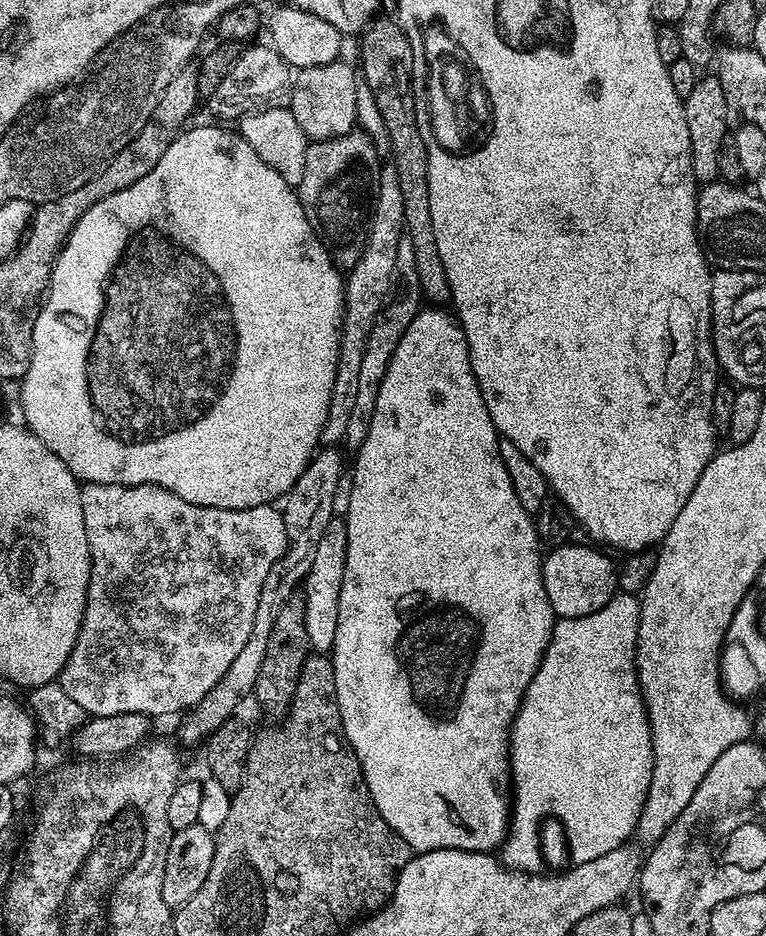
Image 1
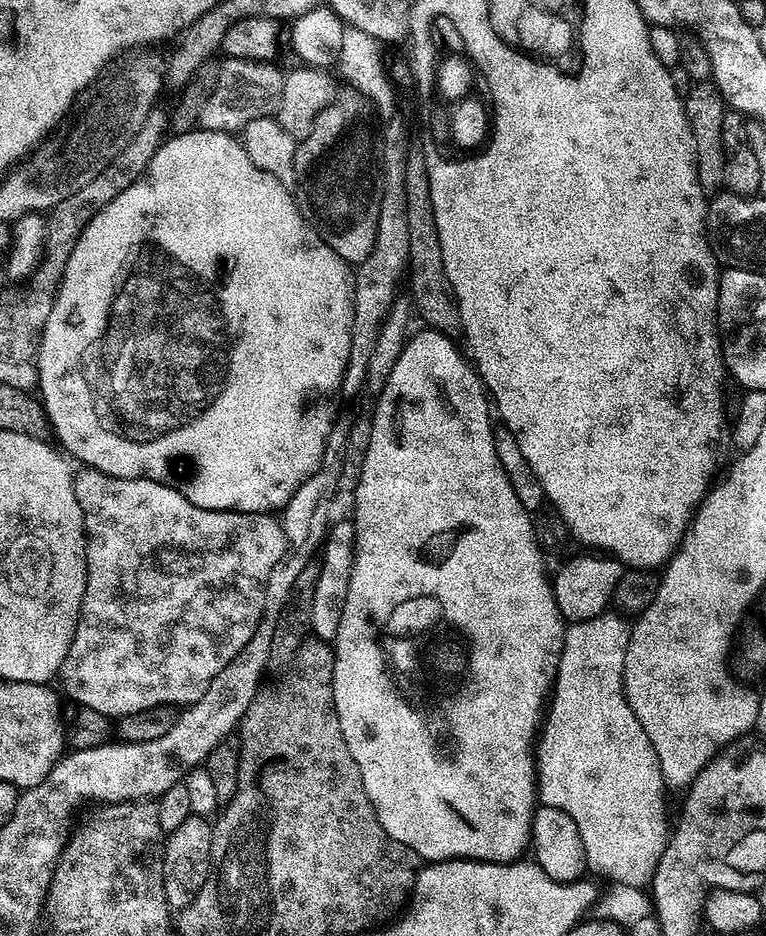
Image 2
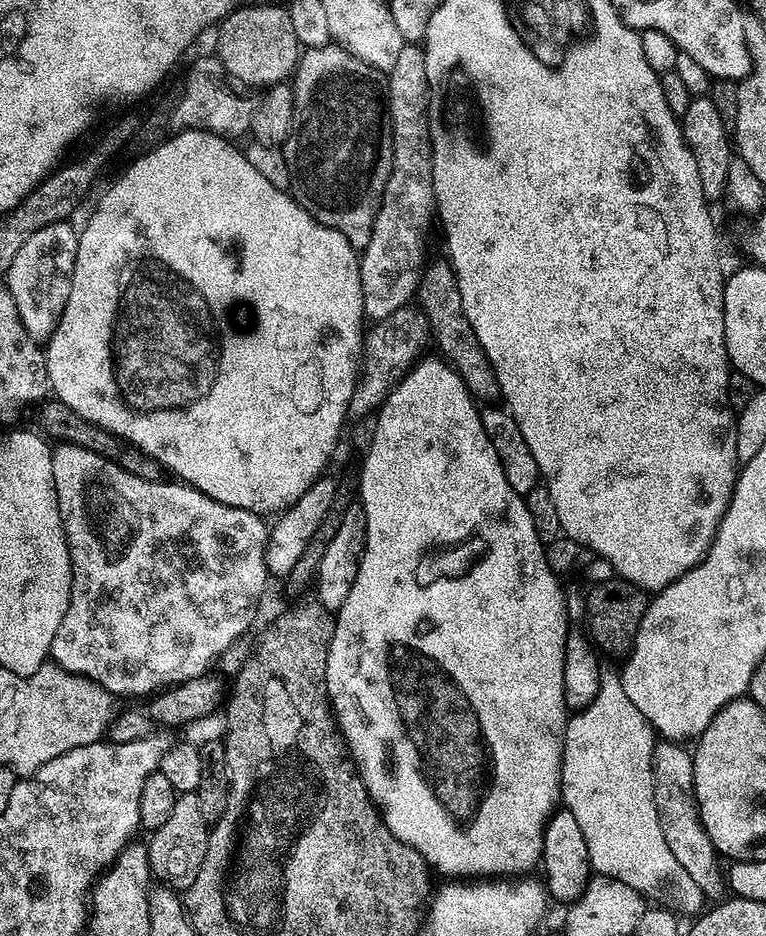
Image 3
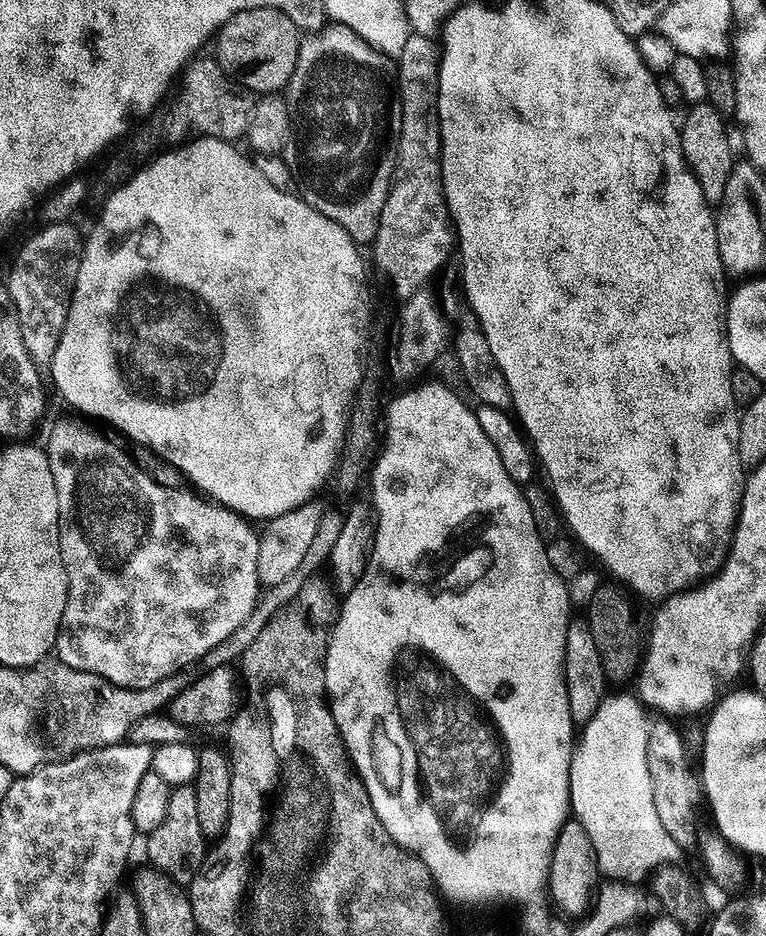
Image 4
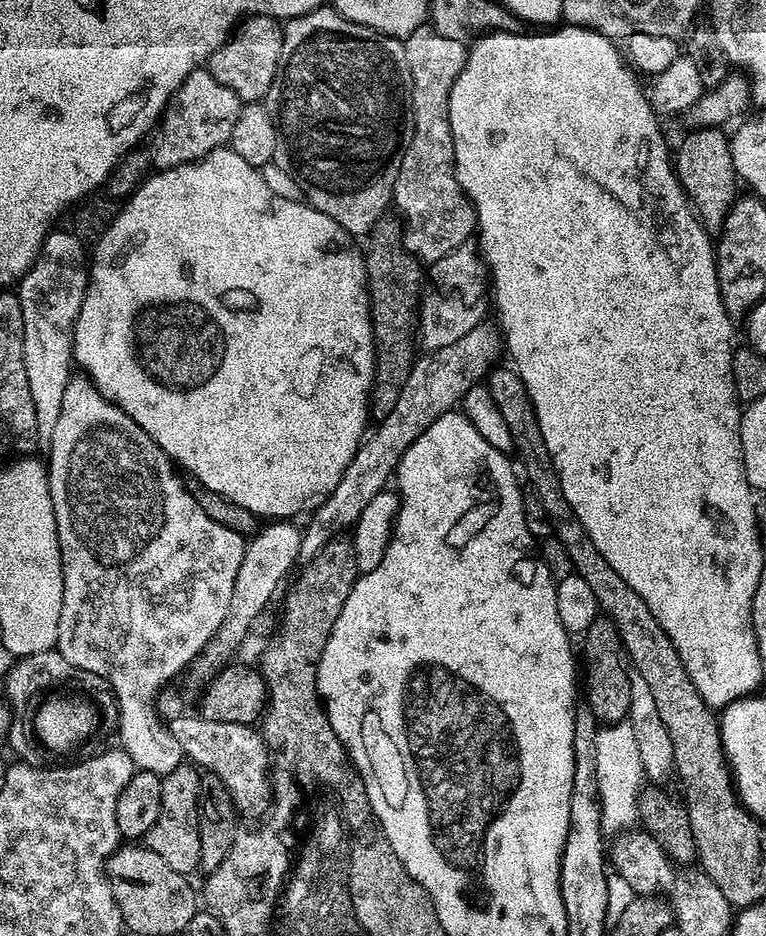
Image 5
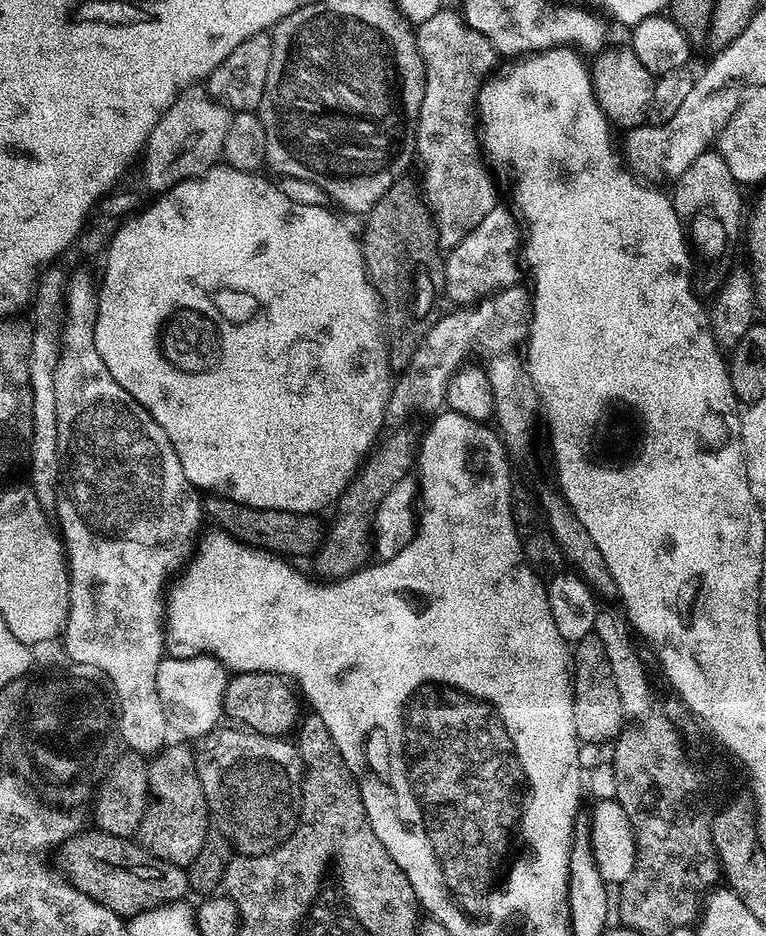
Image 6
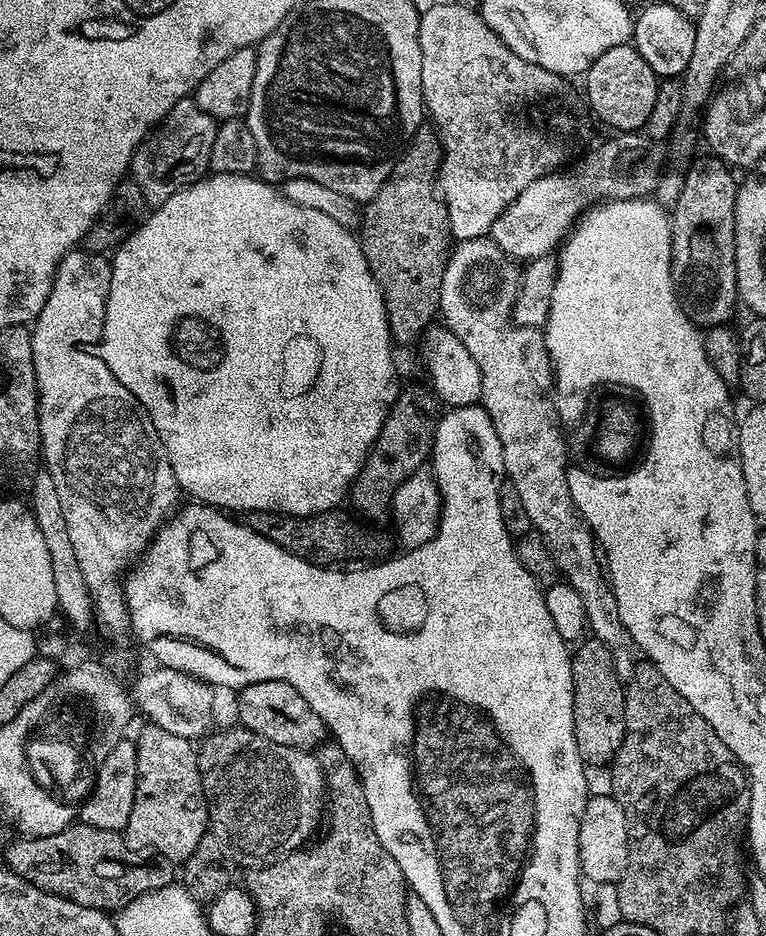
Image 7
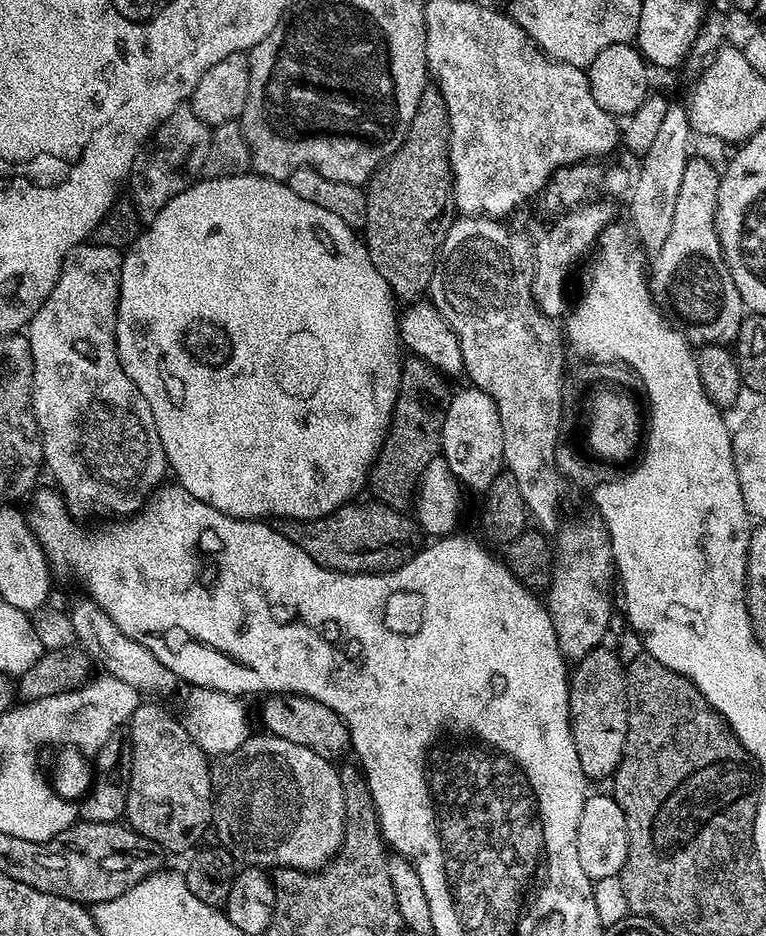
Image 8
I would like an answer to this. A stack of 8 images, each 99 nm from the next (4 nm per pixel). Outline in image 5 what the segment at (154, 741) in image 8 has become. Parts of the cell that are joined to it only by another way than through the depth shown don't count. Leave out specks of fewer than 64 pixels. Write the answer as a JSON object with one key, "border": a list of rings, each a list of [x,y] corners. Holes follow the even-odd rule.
{"border":[[[185,762],[177,766],[165,776],[162,782],[162,810],[158,814],[158,822],[150,826],[146,837],[146,846],[170,870],[178,870],[185,874],[195,873],[200,866],[202,842],[198,839],[198,814],[200,813],[200,777],[201,769]]]}

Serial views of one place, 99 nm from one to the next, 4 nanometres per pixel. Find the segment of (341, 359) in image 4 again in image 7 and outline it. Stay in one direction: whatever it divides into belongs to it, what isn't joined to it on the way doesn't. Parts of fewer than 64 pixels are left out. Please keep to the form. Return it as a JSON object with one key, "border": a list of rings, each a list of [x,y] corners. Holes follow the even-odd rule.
{"border":[[[218,172],[218,173],[215,173],[215,174],[208,174],[208,175],[205,175],[205,177],[204,177],[204,179],[202,179],[202,180],[199,180],[199,181],[198,181],[198,182],[194,182],[194,183],[193,183],[193,184],[191,184],[191,185],[190,185],[190,186],[186,186],[186,187],[185,187],[185,188],[183,188],[183,189],[182,189],[182,190],[178,190],[178,194],[170,194],[170,198],[166,198],[166,202],[162,202],[162,206],[158,206],[158,207],[157,207],[157,208],[154,208],[154,209],[151,209],[151,211],[149,211],[149,212],[148,212],[148,213],[147,213],[147,214],[148,214],[148,215],[149,215],[149,216],[148,216],[148,221],[146,221],[146,222],[145,222],[145,224],[144,224],[144,225],[142,225],[142,226],[141,226],[141,228],[140,228],[140,225],[139,225],[139,226],[136,226],[136,227],[133,227],[133,229],[132,229],[132,231],[131,231],[131,232],[129,232],[129,234],[128,234],[128,236],[127,236],[127,237],[126,237],[126,239],[125,239],[125,240],[123,240],[123,242],[122,242],[122,243],[120,243],[120,246],[119,246],[119,248],[117,248],[117,249],[116,249],[116,251],[115,251],[115,252],[113,252],[113,253],[111,253],[111,256],[110,256],[110,259],[111,259],[111,262],[112,262],[112,273],[111,273],[111,274],[110,274],[110,294],[109,294],[109,295],[108,295],[108,297],[107,297],[107,298],[106,298],[106,322],[105,322],[105,323],[104,323],[104,329],[103,329],[103,330],[102,330],[102,334],[101,334],[101,335],[100,335],[100,342],[99,342],[99,345],[98,345],[98,354],[99,354],[99,355],[100,355],[100,357],[101,357],[101,358],[102,358],[102,359],[103,359],[103,360],[104,360],[104,361],[105,361],[105,362],[106,362],[106,366],[107,366],[107,367],[108,367],[108,369],[109,369],[109,370],[110,370],[110,374],[114,374],[114,378],[118,378],[118,382],[122,382],[122,386],[126,386],[126,390],[130,390],[130,394],[134,394],[134,398],[138,398],[138,402],[139,402],[139,403],[140,403],[140,405],[141,405],[141,406],[142,406],[142,407],[143,407],[143,408],[144,408],[144,409],[145,409],[145,410],[146,410],[146,411],[148,411],[148,413],[149,413],[149,414],[150,414],[150,418],[151,418],[151,419],[152,419],[152,421],[153,421],[153,422],[154,422],[154,430],[158,430],[158,438],[162,438],[162,442],[163,442],[163,443],[164,443],[164,449],[165,449],[165,450],[166,450],[166,454],[167,454],[167,455],[168,455],[168,461],[169,461],[169,462],[170,462],[170,466],[171,466],[171,467],[172,467],[172,469],[173,469],[173,470],[174,470],[174,478],[175,478],[175,479],[176,479],[176,482],[177,482],[177,484],[179,484],[179,485],[180,485],[180,487],[181,487],[181,489],[183,489],[183,491],[184,491],[184,492],[185,492],[185,493],[187,493],[187,495],[188,495],[188,492],[189,492],[189,494],[190,494],[190,495],[192,495],[192,496],[189,496],[189,497],[191,497],[191,499],[192,499],[192,500],[193,500],[193,501],[196,501],[196,502],[199,502],[199,503],[201,503],[201,504],[211,504],[211,505],[212,505],[212,507],[214,507],[214,508],[219,508],[219,509],[221,509],[221,510],[227,510],[227,511],[228,511],[228,512],[229,512],[229,513],[232,513],[232,514],[240,514],[240,513],[236,513],[236,512],[241,512],[241,514],[247,514],[247,513],[249,513],[249,512],[278,512],[278,513],[281,513],[281,514],[283,514],[283,515],[286,515],[286,516],[316,516],[316,515],[317,515],[317,514],[318,514],[318,513],[320,513],[320,512],[331,512],[331,511],[333,511],[333,510],[336,510],[336,509],[339,509],[339,508],[340,508],[340,507],[341,507],[341,505],[340,505],[340,503],[342,503],[342,502],[343,502],[343,500],[344,500],[344,503],[345,503],[345,500],[346,500],[346,497],[347,497],[347,496],[348,496],[348,495],[349,495],[349,492],[350,492],[350,489],[351,489],[351,487],[352,487],[352,484],[353,484],[353,483],[354,483],[354,481],[355,481],[355,480],[356,480],[356,476],[357,476],[357,475],[358,475],[358,473],[360,473],[360,471],[361,471],[361,470],[362,470],[362,466],[363,466],[363,465],[364,465],[364,463],[365,463],[365,462],[366,462],[366,458],[367,458],[367,457],[368,457],[368,451],[369,451],[369,450],[371,450],[371,449],[372,449],[372,443],[373,443],[373,442],[375,442],[375,441],[376,441],[376,439],[377,439],[377,438],[378,438],[378,434],[379,434],[379,433],[380,433],[380,431],[381,431],[381,430],[382,430],[382,426],[383,426],[383,425],[384,425],[384,423],[385,423],[385,422],[386,422],[386,418],[387,418],[387,417],[388,417],[388,411],[390,411],[390,409],[392,409],[392,403],[394,403],[394,402],[395,402],[395,400],[396,400],[396,398],[397,398],[397,395],[398,395],[398,387],[397,387],[397,388],[396,388],[396,364],[395,364],[395,362],[394,362],[394,361],[392,361],[392,348],[393,348],[393,349],[394,349],[394,341],[393,341],[393,338],[392,338],[392,331],[390,331],[390,330],[389,330],[389,328],[388,328],[388,315],[387,315],[387,314],[386,314],[386,306],[385,306],[385,305],[384,305],[384,295],[383,295],[383,294],[382,294],[382,290],[381,290],[381,289],[380,289],[380,287],[379,287],[379,286],[378,286],[378,282],[377,282],[377,281],[376,281],[376,279],[375,279],[375,278],[373,278],[373,276],[372,276],[372,271],[371,271],[371,270],[370,270],[370,266],[369,266],[369,265],[368,265],[368,263],[367,263],[367,262],[366,262],[366,258],[365,258],[365,257],[364,257],[364,249],[363,249],[363,248],[361,248],[361,247],[360,247],[360,241],[359,241],[359,239],[357,239],[357,237],[356,237],[356,236],[355,236],[355,235],[353,235],[353,233],[352,233],[352,232],[351,232],[351,231],[349,231],[349,229],[347,229],[347,228],[343,228],[343,227],[342,227],[342,226],[338,226],[338,222],[334,222],[334,218],[330,218],[330,217],[329,217],[329,216],[328,216],[328,215],[327,215],[327,214],[322,214],[322,210],[310,210],[310,206],[294,206],[294,202],[290,202],[290,198],[286,198],[286,197],[285,197],[285,196],[284,196],[284,194],[283,194],[283,191],[281,191],[281,189],[280,189],[280,188],[279,188],[279,187],[276,187],[276,186],[273,186],[273,185],[272,185],[272,184],[271,184],[271,183],[269,183],[269,181],[267,181],[267,180],[265,180],[265,179],[263,179],[263,178],[257,178],[257,177],[256,177],[256,176],[255,176],[255,175],[252,175],[252,174],[249,174],[249,175],[247,175],[247,176],[239,176],[239,175],[238,175],[238,174],[222,174],[222,173],[221,173],[221,172]]]}

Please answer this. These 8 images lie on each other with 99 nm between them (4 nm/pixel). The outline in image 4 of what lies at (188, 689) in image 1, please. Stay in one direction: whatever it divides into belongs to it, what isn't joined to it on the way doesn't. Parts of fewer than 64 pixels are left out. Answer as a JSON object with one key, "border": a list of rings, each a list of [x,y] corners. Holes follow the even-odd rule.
{"border":[[[76,418],[80,420],[60,420],[52,428],[52,433],[48,436],[48,444],[46,443],[46,451],[48,453],[48,461],[50,462],[50,474],[54,474],[54,490],[58,490],[58,530],[60,531],[60,553],[62,554],[62,562],[66,566],[66,582],[68,583],[68,593],[66,594],[66,610],[62,610],[62,622],[60,623],[60,632],[56,636],[55,655],[66,666],[70,666],[74,670],[86,670],[90,674],[98,674],[102,678],[106,678],[112,684],[117,684],[120,688],[141,688],[142,686],[150,686],[150,682],[158,682],[158,678],[166,678],[175,672],[185,671],[195,662],[203,661],[204,655],[210,650],[214,650],[214,646],[218,646],[218,642],[224,642],[226,638],[238,630],[238,626],[242,626],[242,622],[246,622],[246,618],[250,618],[250,610],[254,610],[256,599],[260,596],[261,587],[258,581],[258,548],[260,542],[259,531],[252,528],[245,517],[233,508],[226,508],[222,504],[217,504],[211,499],[205,498],[203,495],[197,494],[195,491],[183,492],[180,488],[167,488],[164,484],[159,484],[152,476],[147,476],[134,461],[128,457],[128,452],[120,444],[115,444],[108,436],[103,436],[96,428],[91,428],[89,421],[84,418]]]}

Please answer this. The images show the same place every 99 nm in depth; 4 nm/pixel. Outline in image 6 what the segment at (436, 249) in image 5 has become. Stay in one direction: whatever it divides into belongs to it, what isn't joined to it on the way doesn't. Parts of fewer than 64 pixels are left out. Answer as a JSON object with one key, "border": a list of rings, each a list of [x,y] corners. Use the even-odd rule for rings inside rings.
{"border":[[[441,10],[422,22],[415,29],[415,33],[418,54],[424,63],[424,93],[416,127],[414,160],[418,168],[420,164],[418,184],[422,189],[424,203],[436,224],[436,238],[441,249],[447,250],[462,242],[462,238],[466,238],[466,234],[470,234],[470,230],[474,230],[474,226],[478,226],[478,222],[482,222],[482,218],[486,218],[486,214],[490,214],[490,210],[498,204],[496,190],[480,162],[482,156],[478,145],[478,130],[472,113],[476,93],[489,73],[497,67],[495,64],[498,53],[487,38],[462,21],[457,11],[454,13]]]}

